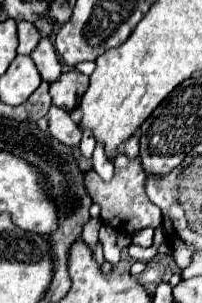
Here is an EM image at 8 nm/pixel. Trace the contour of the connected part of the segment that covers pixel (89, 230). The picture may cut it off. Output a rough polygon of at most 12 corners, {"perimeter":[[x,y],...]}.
{"perimeter":[[91,219],[83,227],[81,239],[95,251],[101,219]]}

